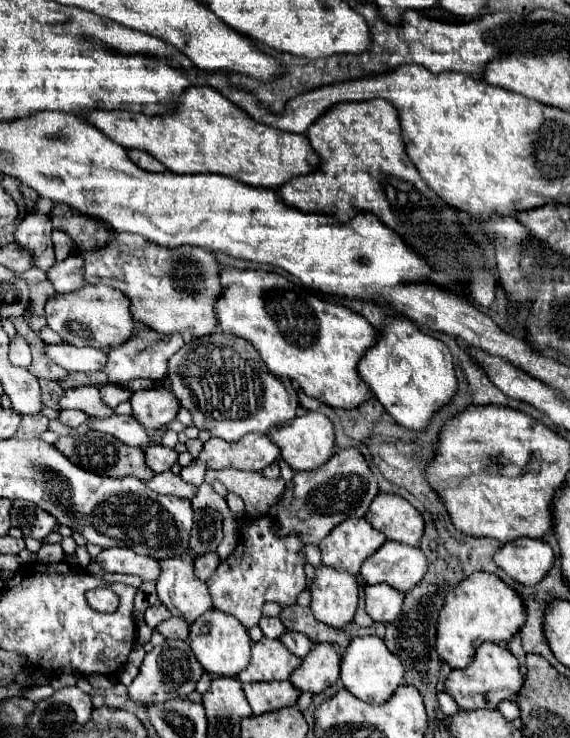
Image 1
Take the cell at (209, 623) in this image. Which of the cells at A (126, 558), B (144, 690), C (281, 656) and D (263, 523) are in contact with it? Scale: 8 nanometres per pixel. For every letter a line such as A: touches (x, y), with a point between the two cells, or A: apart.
A: apart
B: touches (195, 656)
C: touches (249, 661)
D: touches (231, 615)

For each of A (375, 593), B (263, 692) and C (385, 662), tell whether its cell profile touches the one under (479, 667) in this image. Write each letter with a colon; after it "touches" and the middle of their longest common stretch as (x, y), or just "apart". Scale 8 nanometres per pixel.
A: apart
B: apart
C: apart

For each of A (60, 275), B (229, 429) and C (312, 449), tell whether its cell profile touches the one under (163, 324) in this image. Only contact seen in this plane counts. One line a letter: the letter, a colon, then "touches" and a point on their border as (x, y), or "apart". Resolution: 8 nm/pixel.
A: touches (83, 267)
B: touches (203, 336)
C: apart

